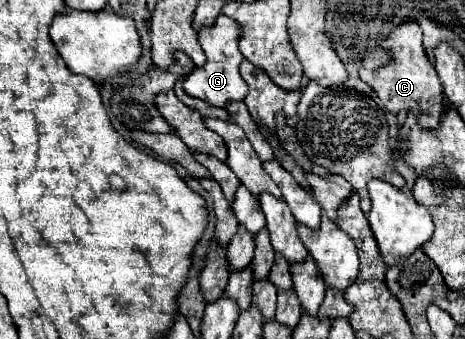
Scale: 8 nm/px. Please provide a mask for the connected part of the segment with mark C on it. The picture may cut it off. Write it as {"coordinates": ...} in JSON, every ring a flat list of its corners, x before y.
{"coordinates":[[405,20,401,26,397,26,393,32,389,32,389,36,383,38,379,42,379,46,391,56,389,64,385,64,379,70,359,68,361,80,377,92,377,96,381,98,381,102,385,104,385,108,389,112,403,116,411,108,417,108,417,110,421,110,421,120,419,120,421,126,437,128,437,124,441,120,441,110,445,108,443,88,441,88,441,80,439,80,433,64,429,62,429,58,423,50,421,28,417,28,417,24,413,24,413,20]]}

